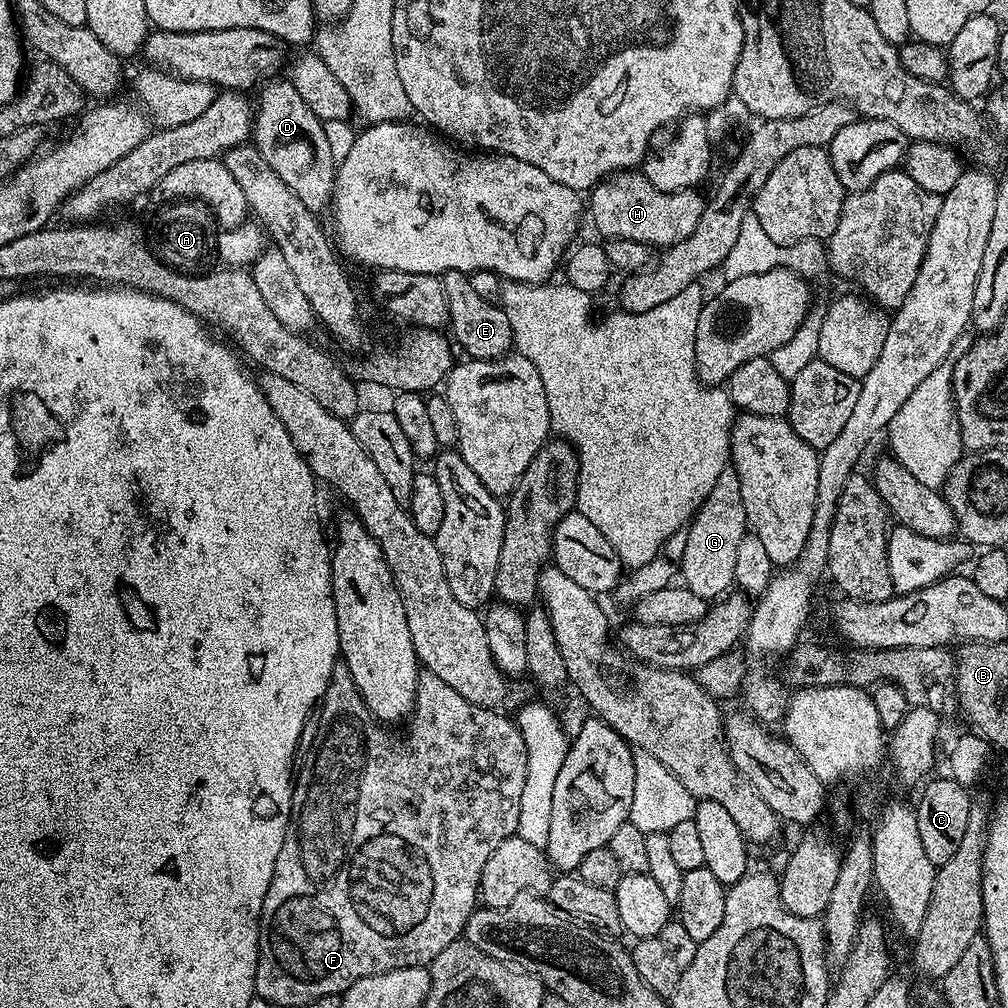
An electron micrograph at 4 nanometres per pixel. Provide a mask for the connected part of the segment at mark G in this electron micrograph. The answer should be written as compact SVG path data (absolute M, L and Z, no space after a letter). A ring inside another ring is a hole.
M726 467L718 474L714 490L701 502L686 528L686 550L679 562L679 579L683 587L689 588L703 600L712 602L723 597L733 587L736 575L734 561L738 554L738 542L749 531L746 506L742 506L741 487L738 474Z

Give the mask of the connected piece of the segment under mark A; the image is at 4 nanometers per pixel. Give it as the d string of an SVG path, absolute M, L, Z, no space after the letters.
M184 198L179 202L168 203L172 204L166 205L153 218L152 233L150 231L147 233L146 239L151 250L163 264L170 266L176 272L203 273L209 267L208 259L213 259L216 250L216 237L218 235L217 213L215 216L208 209L211 207L200 198Z

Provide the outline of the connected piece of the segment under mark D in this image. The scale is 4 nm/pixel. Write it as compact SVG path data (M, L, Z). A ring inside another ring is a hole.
M268 78L259 85L260 97L254 100L254 127L251 139L262 158L298 194L302 206L320 214L334 200L337 157L332 157L332 144L324 133L325 121L320 120L304 104L301 95L288 78Z

